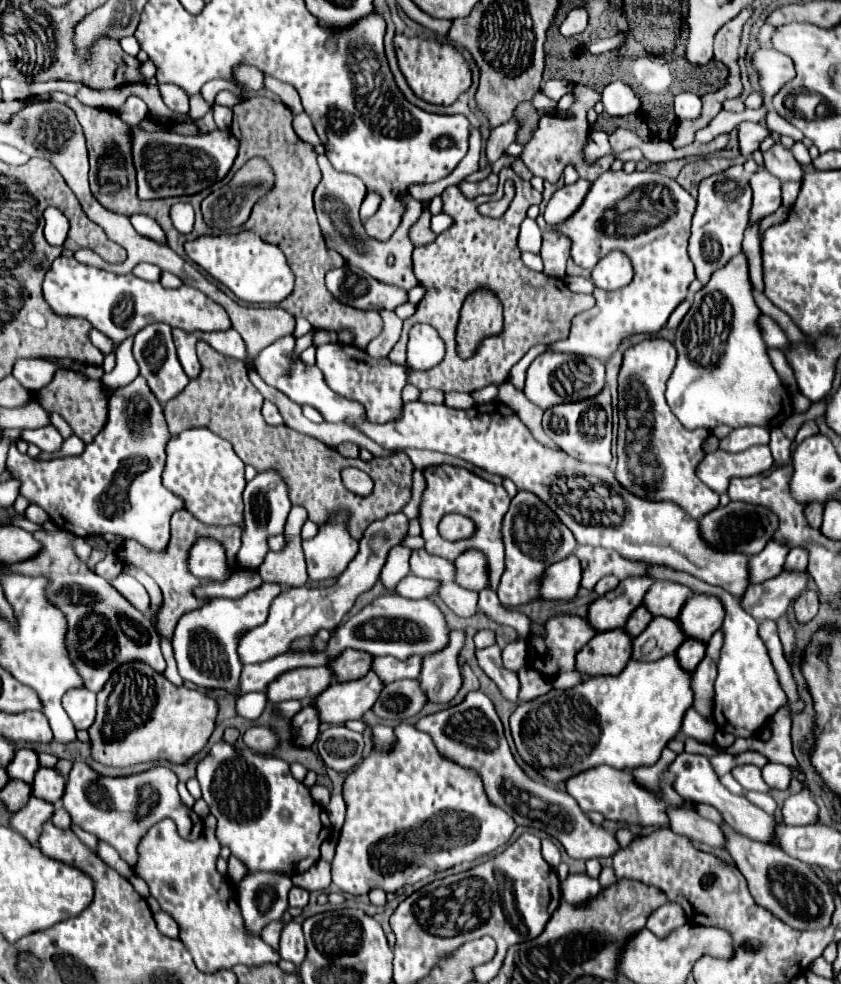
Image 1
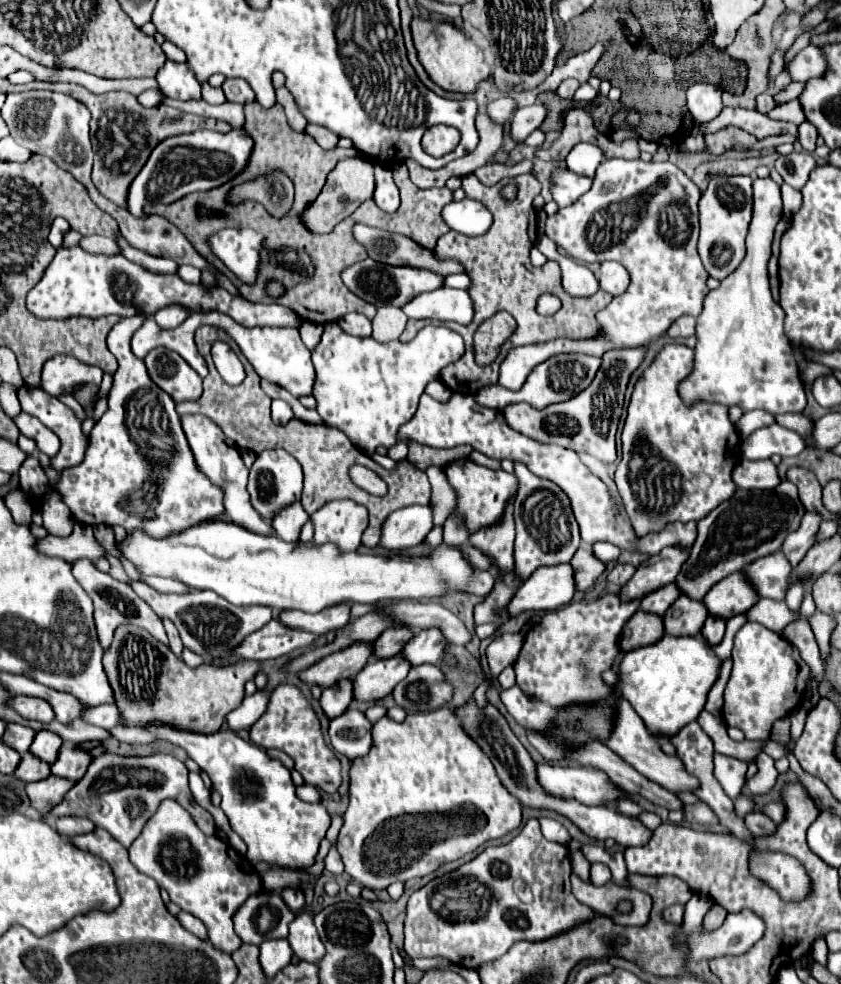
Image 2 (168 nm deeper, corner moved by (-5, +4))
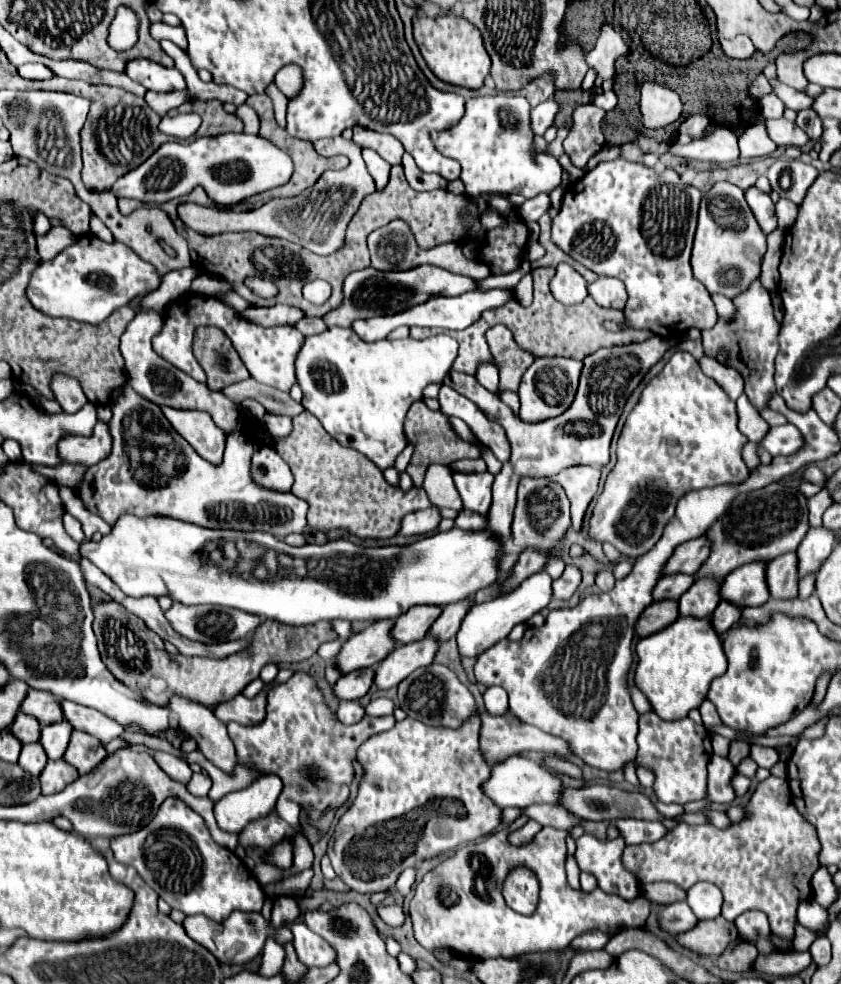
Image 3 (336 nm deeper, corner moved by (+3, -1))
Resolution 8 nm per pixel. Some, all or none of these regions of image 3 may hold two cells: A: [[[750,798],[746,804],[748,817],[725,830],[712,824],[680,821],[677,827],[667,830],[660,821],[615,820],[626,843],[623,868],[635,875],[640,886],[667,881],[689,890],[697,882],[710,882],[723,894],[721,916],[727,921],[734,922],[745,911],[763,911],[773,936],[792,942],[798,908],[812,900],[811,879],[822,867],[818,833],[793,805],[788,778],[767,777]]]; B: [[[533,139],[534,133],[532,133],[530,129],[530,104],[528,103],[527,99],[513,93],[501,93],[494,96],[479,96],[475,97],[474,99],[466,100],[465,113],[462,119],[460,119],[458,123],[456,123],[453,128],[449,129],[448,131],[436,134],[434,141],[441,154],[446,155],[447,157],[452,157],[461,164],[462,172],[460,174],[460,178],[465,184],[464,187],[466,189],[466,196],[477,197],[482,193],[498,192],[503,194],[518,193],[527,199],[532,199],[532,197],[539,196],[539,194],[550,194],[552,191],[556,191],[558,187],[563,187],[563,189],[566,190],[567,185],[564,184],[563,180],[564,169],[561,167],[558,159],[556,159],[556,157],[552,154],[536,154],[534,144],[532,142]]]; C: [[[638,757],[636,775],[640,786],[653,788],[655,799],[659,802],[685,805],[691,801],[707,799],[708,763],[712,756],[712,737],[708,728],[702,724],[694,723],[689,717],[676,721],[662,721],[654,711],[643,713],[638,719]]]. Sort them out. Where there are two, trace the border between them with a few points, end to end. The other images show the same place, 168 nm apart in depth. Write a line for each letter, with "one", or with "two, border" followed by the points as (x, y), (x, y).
A: two, border (668, 830), (660, 838), (652, 842), (626, 846)
B: one
C: two, border (638, 765), (641, 764), (649, 767), (653, 771), (654, 781), (652, 787)

